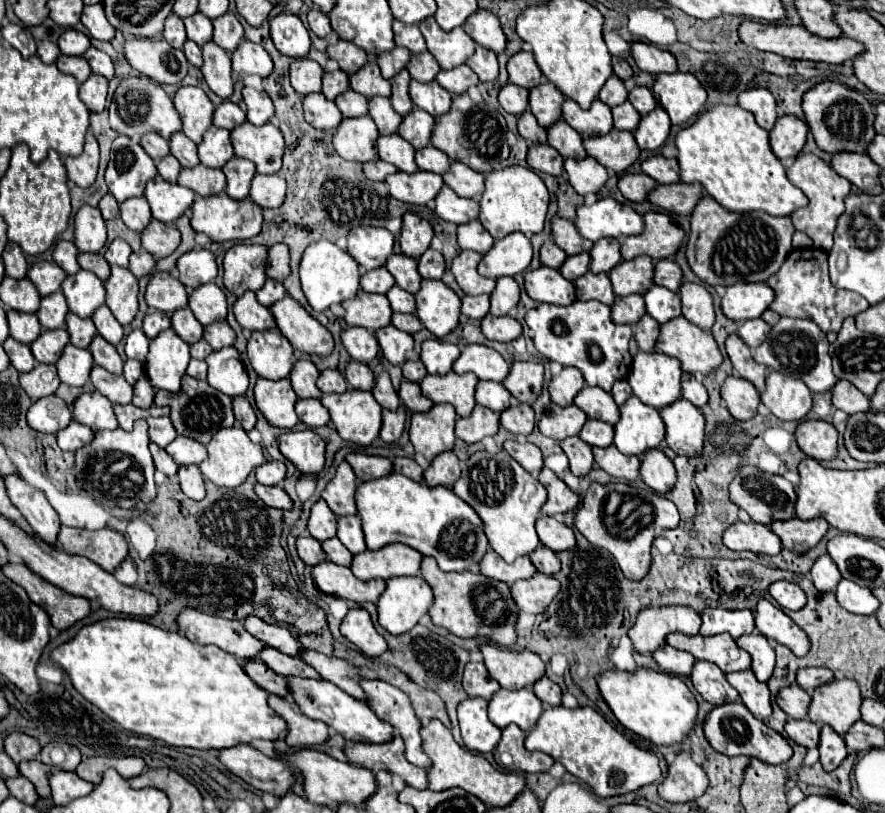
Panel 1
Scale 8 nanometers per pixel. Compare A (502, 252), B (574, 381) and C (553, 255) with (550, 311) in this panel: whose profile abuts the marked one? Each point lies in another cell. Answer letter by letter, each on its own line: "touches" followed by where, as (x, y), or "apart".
A: apart
B: touches (580, 372)
C: apart

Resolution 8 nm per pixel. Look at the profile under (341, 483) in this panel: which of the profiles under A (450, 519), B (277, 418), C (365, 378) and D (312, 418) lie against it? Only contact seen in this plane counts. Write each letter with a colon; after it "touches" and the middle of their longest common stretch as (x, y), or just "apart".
A: touches (355, 499)
B: apart
C: apart
D: apart

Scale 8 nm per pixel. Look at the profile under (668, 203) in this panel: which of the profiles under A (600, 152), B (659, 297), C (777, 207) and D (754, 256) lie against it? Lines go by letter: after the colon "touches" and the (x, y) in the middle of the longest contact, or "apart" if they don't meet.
A: apart
B: apart
C: touches (693, 182)
D: touches (697, 204)

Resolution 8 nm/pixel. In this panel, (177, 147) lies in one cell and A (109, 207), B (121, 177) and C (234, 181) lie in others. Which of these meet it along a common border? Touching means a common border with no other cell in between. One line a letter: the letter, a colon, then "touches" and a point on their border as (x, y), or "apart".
A: apart
B: apart
C: apart

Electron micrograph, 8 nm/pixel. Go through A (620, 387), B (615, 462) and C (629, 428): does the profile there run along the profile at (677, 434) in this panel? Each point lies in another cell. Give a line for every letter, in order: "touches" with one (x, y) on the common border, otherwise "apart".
A: apart
B: apart
C: touches (664, 425)

